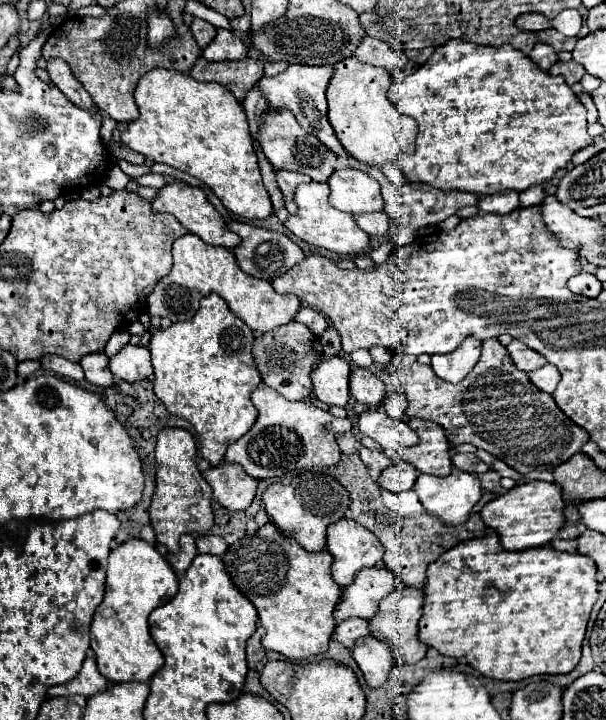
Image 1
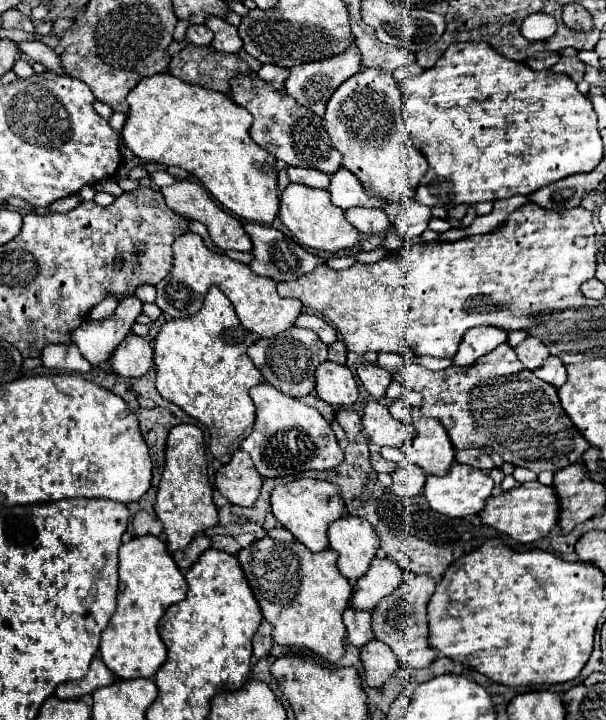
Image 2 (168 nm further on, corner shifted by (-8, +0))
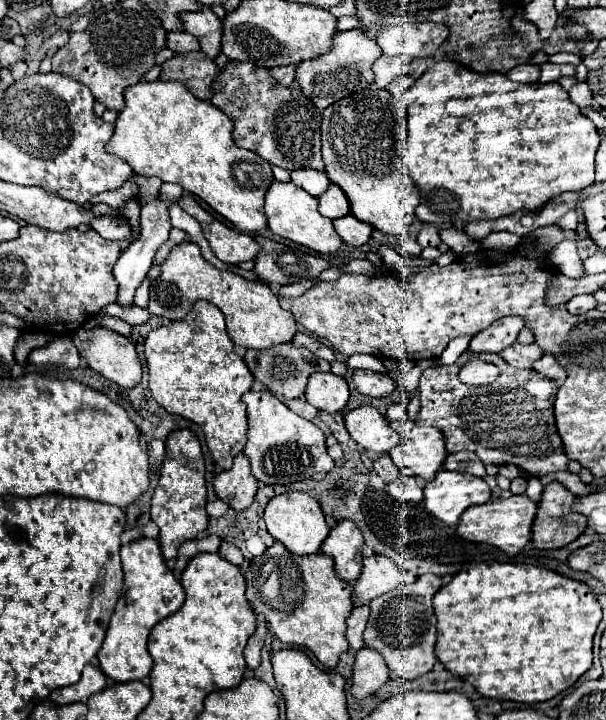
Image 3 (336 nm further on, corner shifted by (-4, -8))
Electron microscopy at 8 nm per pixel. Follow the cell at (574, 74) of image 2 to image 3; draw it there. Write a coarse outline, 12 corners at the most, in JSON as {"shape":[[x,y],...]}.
{"shape":[[546,62],[540,82],[556,82],[562,76],[574,76],[574,66]]}

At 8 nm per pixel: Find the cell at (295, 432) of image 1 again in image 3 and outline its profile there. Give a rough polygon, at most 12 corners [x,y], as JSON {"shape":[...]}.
{"shape":[[246,392],[252,474],[292,484],[334,468],[324,432]]}

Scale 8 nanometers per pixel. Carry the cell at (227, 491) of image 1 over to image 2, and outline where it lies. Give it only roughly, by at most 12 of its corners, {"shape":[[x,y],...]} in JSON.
{"shape":[[236,450],[216,472],[216,488],[236,506],[252,506],[262,476]]}

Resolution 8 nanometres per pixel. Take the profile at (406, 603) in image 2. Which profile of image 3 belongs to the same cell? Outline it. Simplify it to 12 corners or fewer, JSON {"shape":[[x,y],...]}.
{"shape":[[424,574],[370,602],[364,630],[400,680],[436,664],[432,594]]}

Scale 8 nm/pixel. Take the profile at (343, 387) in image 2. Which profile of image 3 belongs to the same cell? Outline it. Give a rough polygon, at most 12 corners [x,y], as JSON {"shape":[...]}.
{"shape":[[332,372],[308,380],[306,400],[322,412],[348,404],[348,384]]}

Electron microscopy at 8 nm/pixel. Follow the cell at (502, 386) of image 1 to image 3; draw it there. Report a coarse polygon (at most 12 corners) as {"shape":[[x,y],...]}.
{"shape":[[470,354],[424,370],[416,424],[450,454],[568,470],[558,386],[508,370],[486,388],[458,378]]}

